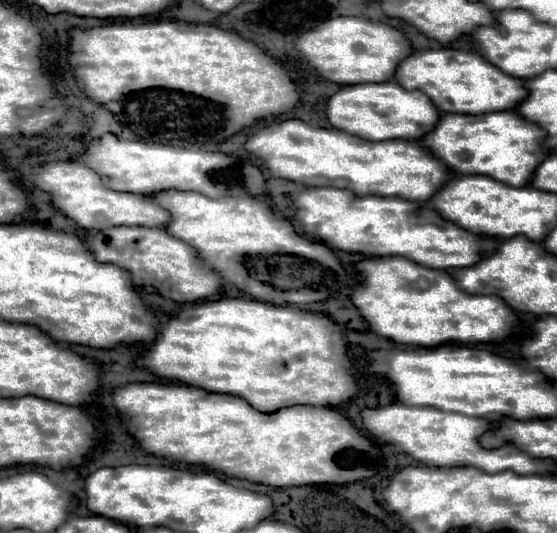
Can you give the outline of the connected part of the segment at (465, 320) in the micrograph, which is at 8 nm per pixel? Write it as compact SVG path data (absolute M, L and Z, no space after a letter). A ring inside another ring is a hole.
M371 257L371 259L361 259L359 263L353 265L353 271L359 273L361 281L357 287L353 287L349 299L351 303L359 309L361 317L369 323L371 331L391 339L401 345L419 345L419 347L437 347L447 341L455 343L489 343L489 341L499 341L509 337L511 333L519 331L519 319L515 313L505 305L505 301L497 295L469 295L461 291L451 275L447 271L433 271L429 267L421 267L419 263L413 263L409 259L401 257ZM425 277L425 279L435 279L435 283L425 289L413 289L409 283Z

